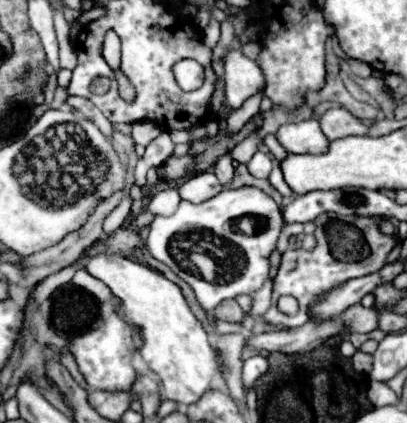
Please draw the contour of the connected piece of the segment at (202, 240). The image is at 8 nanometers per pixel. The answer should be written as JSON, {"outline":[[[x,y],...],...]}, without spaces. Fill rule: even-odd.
{"outline":[[[240,187],[240,189],[222,189],[216,197],[194,205],[190,201],[180,201],[176,213],[168,217],[154,217],[150,225],[150,233],[146,239],[146,247],[154,259],[166,263],[178,277],[182,277],[196,293],[198,303],[212,311],[220,301],[238,297],[242,293],[258,291],[268,279],[270,271],[270,255],[276,249],[278,235],[284,227],[282,211],[278,203],[258,187]],[[244,215],[256,217],[260,221],[260,229],[254,235],[246,235],[238,229],[238,223]],[[190,251],[208,253],[216,263],[224,263],[224,283],[208,283],[202,277],[190,275],[176,263],[176,257],[188,255]]]}

